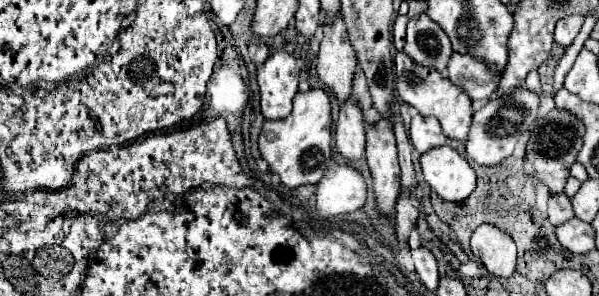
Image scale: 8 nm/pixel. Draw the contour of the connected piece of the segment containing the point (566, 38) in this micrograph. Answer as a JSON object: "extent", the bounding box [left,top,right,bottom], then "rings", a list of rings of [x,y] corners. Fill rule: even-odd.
{"extent":[555,16,583,48],"rings":[[[569,16],[567,20],[561,20],[555,28],[555,42],[561,48],[569,48],[575,36],[579,34],[581,26],[583,26],[583,16]]]}

